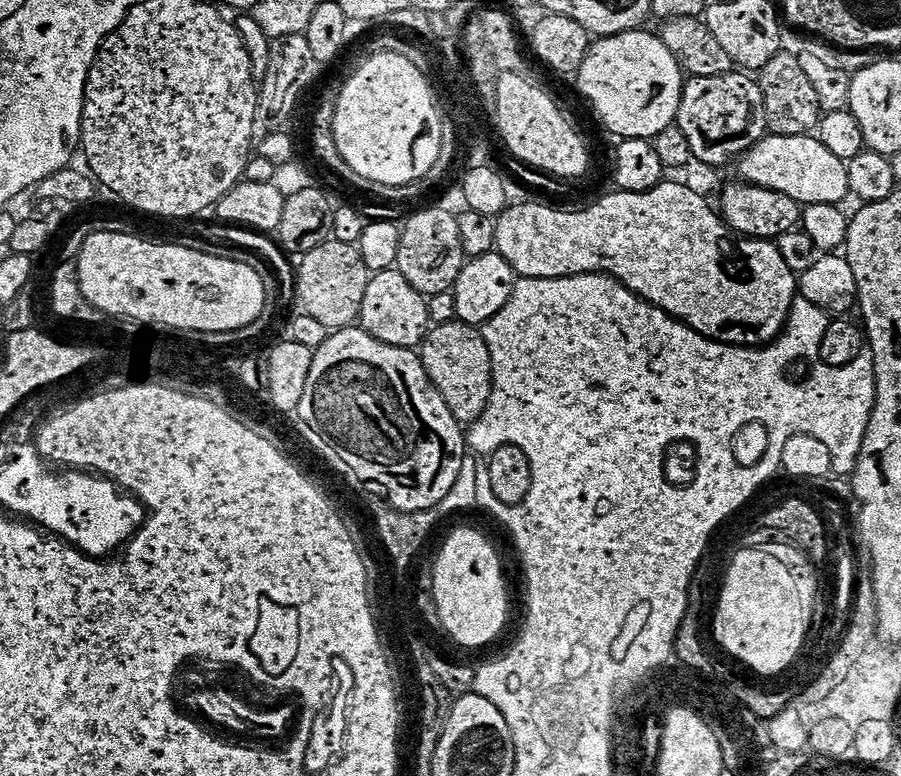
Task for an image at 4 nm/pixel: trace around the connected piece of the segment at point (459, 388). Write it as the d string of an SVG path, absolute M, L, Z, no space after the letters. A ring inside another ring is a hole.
M451 322L431 329L418 351L420 361L438 394L450 406L450 414L462 426L476 424L485 416L492 397L492 359L484 341L484 333L470 324Z

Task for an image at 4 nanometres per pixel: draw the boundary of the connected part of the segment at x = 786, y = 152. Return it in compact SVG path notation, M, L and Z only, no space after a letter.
M769 134L740 157L738 167L740 167L739 179L741 181L769 188L778 194L786 194L786 198L794 198L802 206L810 204L843 205L844 199L849 199L850 196L847 182L847 163L834 158L834 154L830 154L830 150L826 150L826 146L822 146L822 142L812 134L807 136L773 136Z

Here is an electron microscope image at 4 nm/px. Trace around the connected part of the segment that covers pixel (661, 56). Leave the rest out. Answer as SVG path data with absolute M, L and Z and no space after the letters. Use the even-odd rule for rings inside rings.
M644 31L623 32L617 36L597 39L588 49L580 71L574 76L574 80L580 83L581 94L596 111L597 118L620 140L653 141L658 134L662 134L662 130L673 127L684 93L686 76L674 54L666 50L663 39L657 33L655 36L652 32Z

